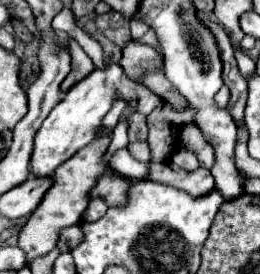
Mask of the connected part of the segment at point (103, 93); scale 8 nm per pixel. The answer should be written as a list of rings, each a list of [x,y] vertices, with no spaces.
[[[109,64],[105,70],[93,70],[87,78],[83,78],[79,84],[75,84],[65,98],[51,110],[51,114],[41,124],[35,144],[33,144],[33,156],[31,156],[31,172],[39,178],[49,178],[55,174],[55,168],[63,162],[67,162],[77,150],[81,150],[85,144],[89,144],[95,136],[97,126],[101,124],[103,116],[113,106],[115,96],[121,94],[125,100],[139,98],[139,110],[143,114],[149,114],[153,108],[157,108],[163,100],[153,94],[149,88],[129,80],[119,64]]]

